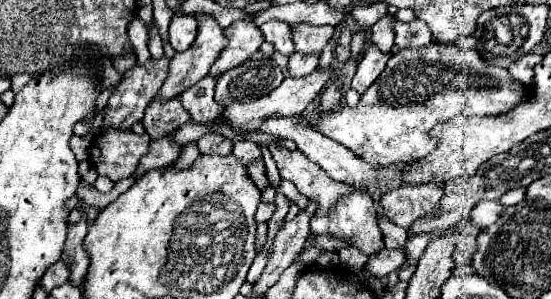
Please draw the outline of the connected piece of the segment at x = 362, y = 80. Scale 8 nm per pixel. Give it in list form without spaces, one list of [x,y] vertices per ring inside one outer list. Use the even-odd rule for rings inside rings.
[[[375,43],[367,45],[367,49],[363,51],[363,57],[361,57],[359,65],[357,65],[357,73],[353,77],[351,87],[357,93],[365,93],[369,89],[369,85],[383,73],[389,59],[391,59],[391,53],[379,51],[379,47]]]

